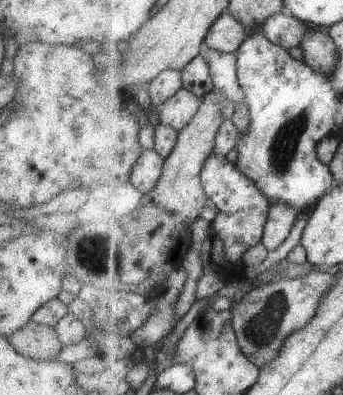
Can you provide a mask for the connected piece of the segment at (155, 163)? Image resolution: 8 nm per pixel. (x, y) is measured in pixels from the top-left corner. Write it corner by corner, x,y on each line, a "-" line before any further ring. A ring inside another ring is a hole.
154,149
144,150
135,167
131,171
130,182
134,185
138,196
155,189
163,175
165,159

